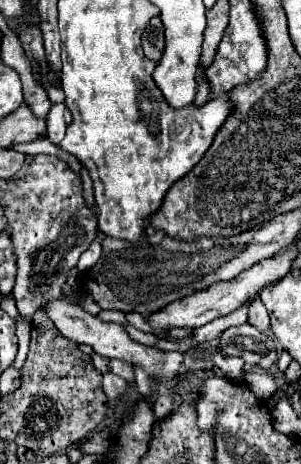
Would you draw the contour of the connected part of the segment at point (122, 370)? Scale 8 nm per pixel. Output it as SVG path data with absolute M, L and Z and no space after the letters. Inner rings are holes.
M111 361L111 363L109 363L109 369L111 369L115 375L123 377L127 383L131 383L131 385L135 387L135 373L133 373L133 367L131 367L129 363L125 363L125 361Z

